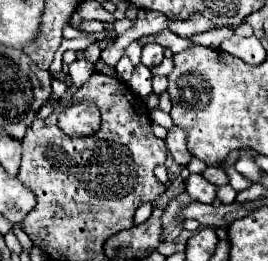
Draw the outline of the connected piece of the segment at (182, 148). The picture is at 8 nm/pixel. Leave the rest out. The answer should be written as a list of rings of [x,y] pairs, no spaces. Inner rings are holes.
[[[174,126],[174,128],[168,132],[168,136],[166,136],[166,144],[168,144],[174,160],[176,160],[178,164],[186,166],[191,160],[192,155],[188,152],[188,148],[186,148],[186,134],[182,132],[182,128],[176,128],[176,126]]]

